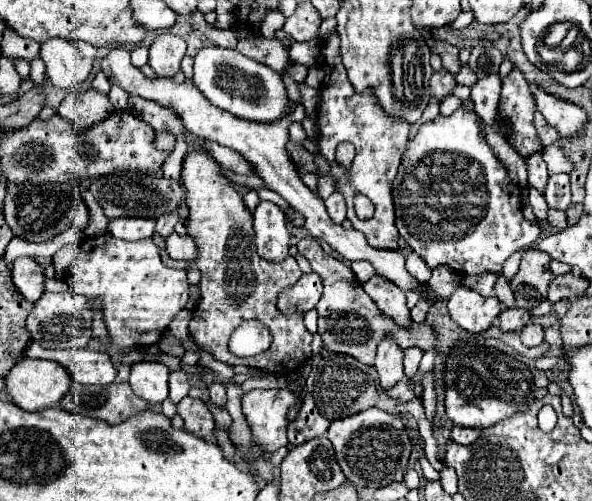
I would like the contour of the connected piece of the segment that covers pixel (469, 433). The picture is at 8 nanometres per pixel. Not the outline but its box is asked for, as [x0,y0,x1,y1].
[451,427,479,445]

